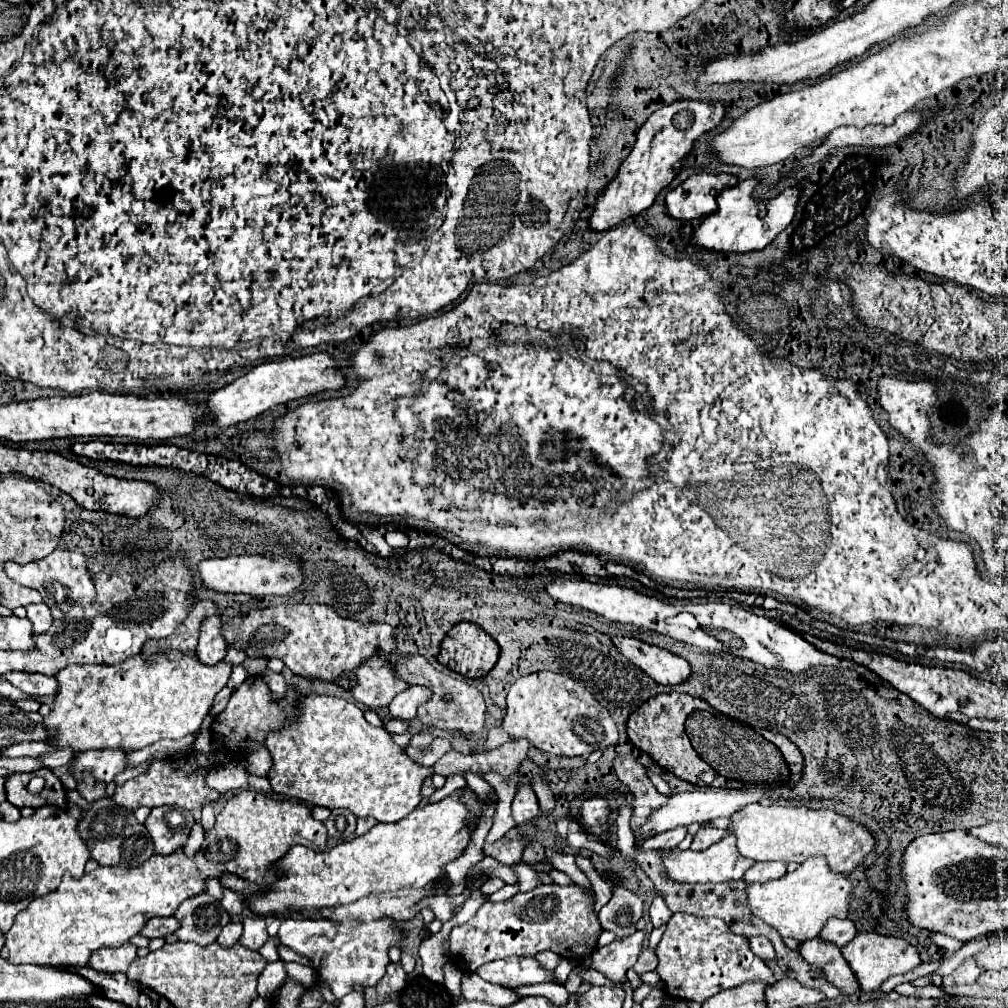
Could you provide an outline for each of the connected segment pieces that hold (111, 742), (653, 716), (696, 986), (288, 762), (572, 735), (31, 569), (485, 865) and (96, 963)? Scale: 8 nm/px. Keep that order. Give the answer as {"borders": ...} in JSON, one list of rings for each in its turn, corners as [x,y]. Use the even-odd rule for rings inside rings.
{"borders":[[[[181,651],[159,653],[149,661],[143,661],[137,655],[113,665],[65,667],[55,675],[59,691],[55,695],[51,713],[43,717],[43,725],[49,731],[49,747],[73,749],[75,753],[87,749],[121,749],[129,753],[149,747],[161,739],[181,739],[187,733],[199,731],[203,717],[209,713],[215,695],[227,685],[229,675],[229,663],[221,661],[217,665],[203,665],[195,655],[181,655]]],[[[667,693],[667,695],[655,695],[649,701],[645,701],[635,713],[629,715],[627,719],[627,735],[631,739],[631,743],[647,753],[657,765],[665,767],[669,773],[693,783],[693,785],[711,785],[711,787],[719,787],[719,777],[717,771],[713,771],[709,767],[709,763],[705,763],[701,759],[701,755],[697,755],[697,751],[693,749],[687,733],[685,733],[685,721],[687,715],[691,715],[693,711],[699,709],[707,709],[709,705],[701,699],[695,699],[691,695],[681,695],[681,693]]],[[[673,913],[667,929],[657,945],[657,973],[665,983],[667,995],[675,999],[691,999],[703,1003],[721,989],[733,989],[747,981],[775,983],[773,971],[749,949],[749,939],[729,931],[719,917],[695,917],[689,913]]],[[[307,695],[301,701],[301,719],[291,721],[281,731],[271,733],[265,739],[265,747],[273,757],[273,767],[267,777],[275,793],[289,799],[321,805],[327,809],[349,809],[357,817],[375,817],[377,821],[399,821],[409,815],[421,801],[421,783],[425,777],[433,775],[433,769],[421,767],[409,759],[409,755],[391,741],[385,729],[377,729],[365,721],[363,709],[357,703],[331,697],[331,695]]],[[[551,671],[531,673],[513,683],[507,693],[507,713],[501,719],[501,729],[509,739],[527,739],[545,753],[567,757],[587,757],[617,743],[617,727],[607,709],[579,681]]],[[[57,549],[51,555],[47,555],[45,559],[27,563],[27,565],[19,565],[19,563],[5,563],[5,573],[9,575],[9,579],[13,579],[15,583],[21,583],[25,587],[33,587],[41,593],[43,601],[47,605],[55,605],[55,601],[61,597],[69,595],[69,605],[81,603],[81,601],[93,601],[95,595],[95,587],[87,569],[87,557],[81,551],[67,551],[67,549]]],[[[485,855],[479,863],[475,863],[475,865],[471,867],[469,873],[467,873],[467,877],[471,877],[471,873],[485,873],[485,875],[489,875],[489,877],[499,877],[499,879],[503,879],[503,881],[509,883],[509,885],[517,883],[517,877],[515,877],[515,873],[511,871],[511,867],[499,863],[497,859],[493,859],[493,857],[489,857],[489,855]]],[[[125,943],[121,947],[103,947],[95,951],[89,959],[89,967],[101,973],[125,973],[131,961],[137,957],[137,947]]]]}

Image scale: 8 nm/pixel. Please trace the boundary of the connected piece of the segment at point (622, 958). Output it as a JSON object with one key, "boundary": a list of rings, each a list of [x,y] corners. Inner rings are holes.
{"boundary":[[[637,931],[623,941],[613,941],[607,947],[595,949],[591,955],[591,959],[593,959],[591,969],[603,973],[613,983],[619,983],[619,985],[625,983],[627,971],[635,965],[637,957],[641,953],[643,937],[645,937],[645,933]]]}

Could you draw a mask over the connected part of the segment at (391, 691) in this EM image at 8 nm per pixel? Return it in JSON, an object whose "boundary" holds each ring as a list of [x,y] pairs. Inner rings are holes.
{"boundary":[[[375,655],[373,659],[365,659],[357,671],[349,671],[349,675],[345,675],[345,679],[353,679],[355,683],[349,693],[359,705],[367,709],[383,709],[397,693],[409,687],[405,681],[393,677],[393,669],[389,665],[387,657]]]}

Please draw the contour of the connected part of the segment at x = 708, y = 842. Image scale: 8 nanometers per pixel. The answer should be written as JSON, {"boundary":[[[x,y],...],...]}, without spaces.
{"boundary":[[[701,827],[701,829],[697,831],[697,835],[693,837],[691,849],[697,849],[697,851],[701,851],[701,849],[707,849],[707,847],[711,847],[713,843],[719,843],[719,841],[721,841],[725,835],[727,835],[727,831],[723,831],[723,829]]]}

